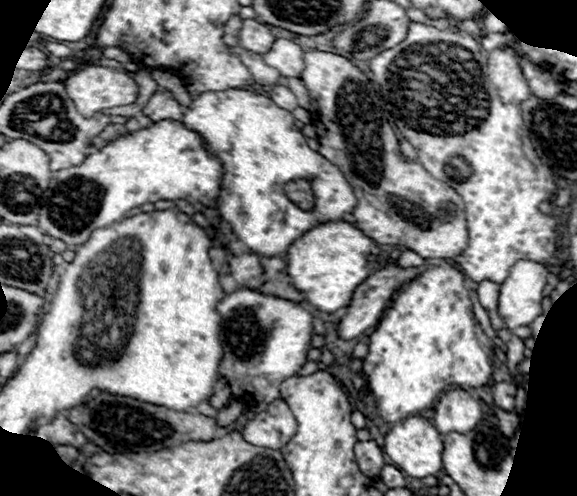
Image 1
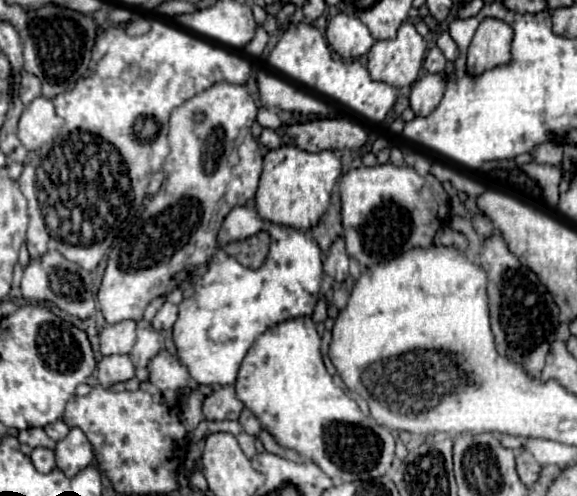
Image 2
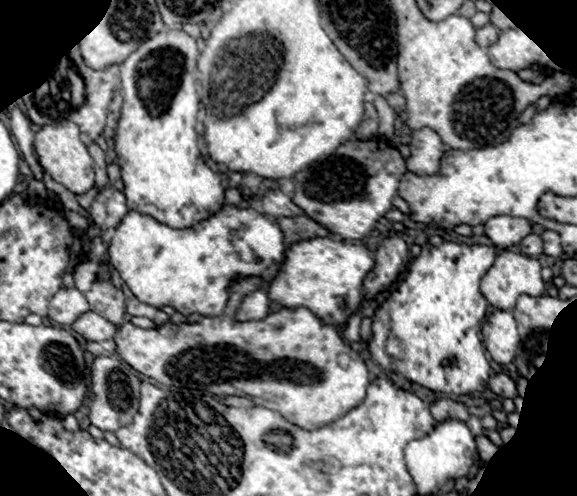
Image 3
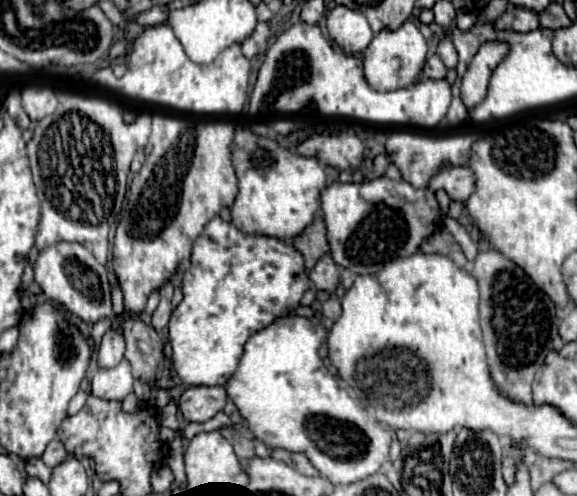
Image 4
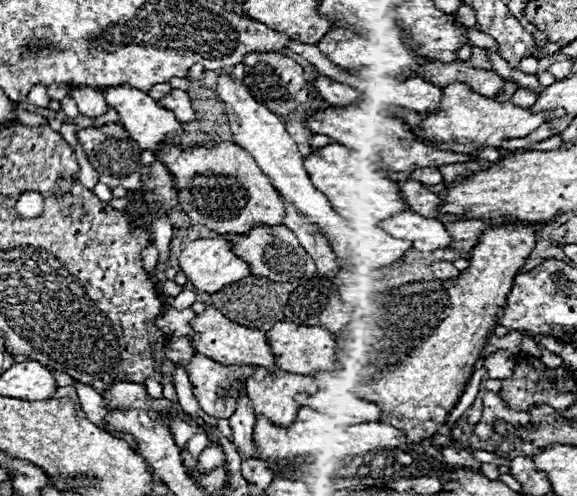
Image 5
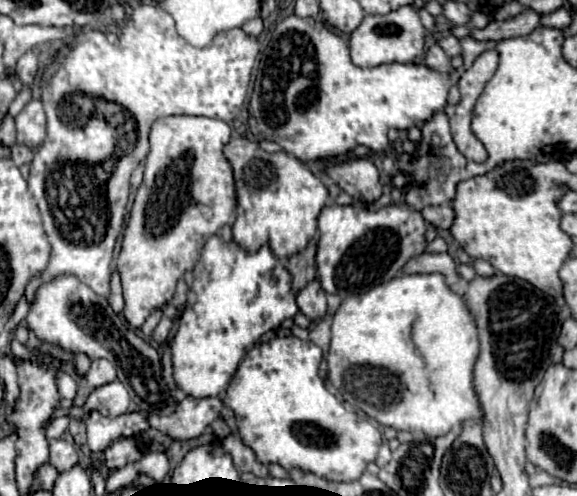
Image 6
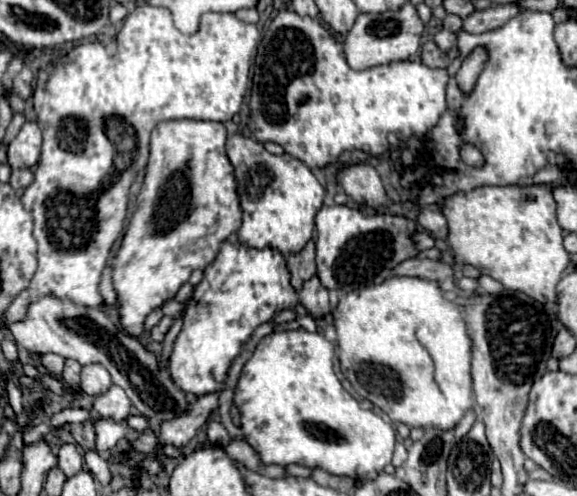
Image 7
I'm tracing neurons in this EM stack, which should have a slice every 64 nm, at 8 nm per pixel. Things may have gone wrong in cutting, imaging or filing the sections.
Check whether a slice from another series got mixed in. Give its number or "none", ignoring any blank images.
5

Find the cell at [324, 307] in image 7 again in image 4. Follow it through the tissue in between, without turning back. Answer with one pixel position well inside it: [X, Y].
[326, 275]

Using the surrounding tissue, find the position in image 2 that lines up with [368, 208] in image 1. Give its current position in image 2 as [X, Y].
[234, 190]

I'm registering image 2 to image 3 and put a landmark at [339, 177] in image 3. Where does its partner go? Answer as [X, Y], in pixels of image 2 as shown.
[387, 233]

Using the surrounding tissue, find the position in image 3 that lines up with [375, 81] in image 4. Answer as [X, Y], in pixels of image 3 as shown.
[480, 284]

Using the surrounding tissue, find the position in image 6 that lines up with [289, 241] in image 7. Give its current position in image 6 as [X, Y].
[284, 246]

